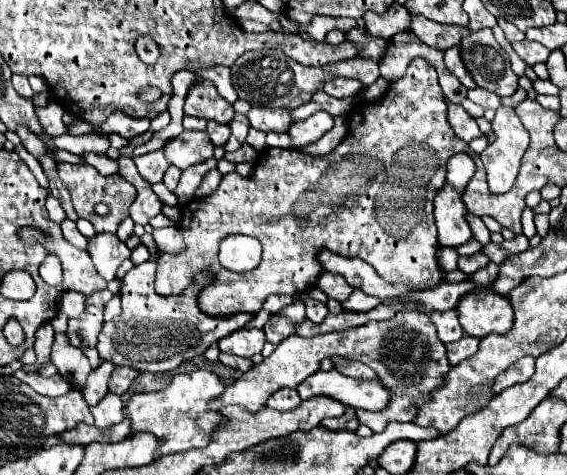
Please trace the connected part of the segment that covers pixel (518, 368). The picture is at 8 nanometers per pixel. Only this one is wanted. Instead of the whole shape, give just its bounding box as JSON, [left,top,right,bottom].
[492,356,534,394]

